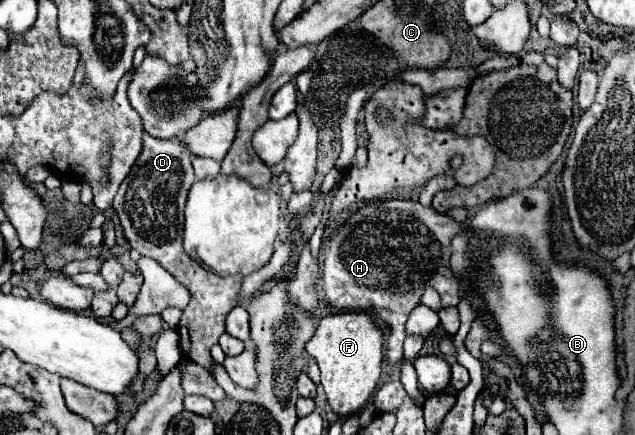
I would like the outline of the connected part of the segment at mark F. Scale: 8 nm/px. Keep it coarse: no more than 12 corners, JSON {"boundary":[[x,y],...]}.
{"boundary":[[368,312],[320,320],[306,352],[332,410],[378,386],[384,332]]}

